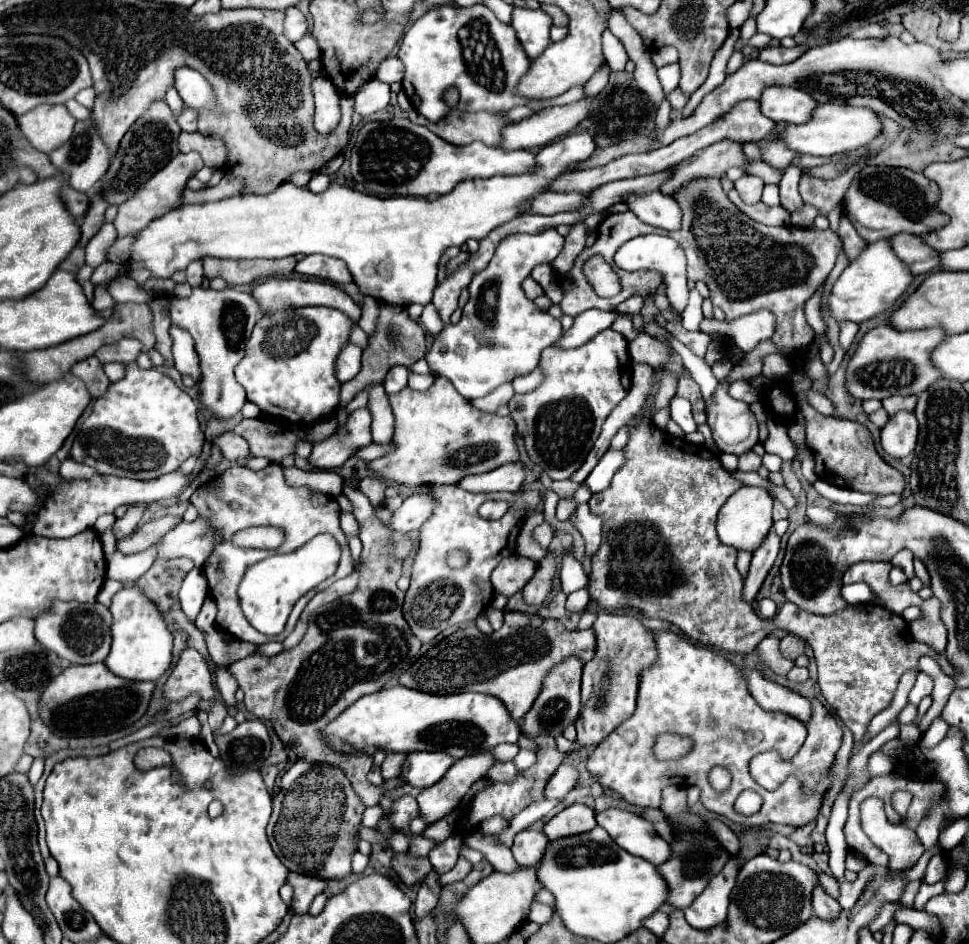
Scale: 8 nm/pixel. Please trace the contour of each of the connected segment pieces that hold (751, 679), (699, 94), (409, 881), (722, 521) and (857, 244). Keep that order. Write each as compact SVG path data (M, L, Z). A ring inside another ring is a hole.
M739 668L739 670L743 672L743 678L747 680L753 698L765 710L777 710L777 712L791 714L797 720L801 720L803 724L809 722L811 706L809 706L807 698L801 698L799 694L791 692L789 688L783 688L783 686L763 678L761 672L757 672L757 670L749 670L749 668Z
M731 29L729 36L725 40L723 46L715 54L711 65L707 80L704 84L690 97L689 102L684 107L682 111L682 117L686 118L692 114L696 107L700 104L701 100L704 98L706 93L714 90L717 86L721 85L726 76L726 66L734 52L734 45L739 39L740 31L739 29Z
M397 852L393 856L391 866L407 886L413 886L413 884L425 880L429 870L433 868L429 858L413 858L409 852L401 852L401 854Z
M741 486L725 502L725 506L719 510L717 534L719 534L721 542L727 544L727 546L733 546L737 550L755 552L761 546L761 542L765 540L771 526L773 526L771 510L773 510L773 496L765 488L761 488L761 486Z
M845 212L841 214L841 220L839 220L839 236L841 236L843 246L845 246L847 262L853 262L861 254L861 250L867 246L867 242L857 234L855 226L849 222Z

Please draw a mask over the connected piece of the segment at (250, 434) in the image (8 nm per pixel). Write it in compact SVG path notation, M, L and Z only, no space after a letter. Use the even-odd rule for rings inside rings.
M241 420L231 432L243 436L249 442L253 456L265 456L271 462L281 462L283 456L293 456L295 434L291 434L285 426L257 420Z

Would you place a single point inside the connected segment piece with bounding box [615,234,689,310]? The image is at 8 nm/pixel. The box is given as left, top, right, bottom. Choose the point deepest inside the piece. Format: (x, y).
(653, 252)

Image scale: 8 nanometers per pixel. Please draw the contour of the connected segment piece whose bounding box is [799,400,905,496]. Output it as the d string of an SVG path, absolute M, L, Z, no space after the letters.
M805 400L799 402L799 410L805 414L807 422L807 446L815 456L815 464L821 468L821 478L825 476L841 486L851 488L857 492L867 494L899 494L905 490L905 478L899 470L889 466L875 450L875 442L871 432L857 422L841 420L841 418L829 418L819 414L815 408L811 408Z

